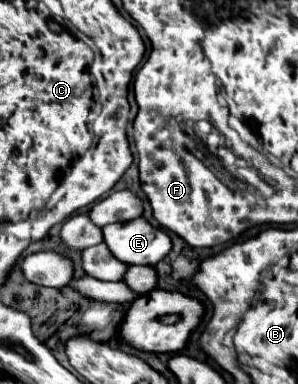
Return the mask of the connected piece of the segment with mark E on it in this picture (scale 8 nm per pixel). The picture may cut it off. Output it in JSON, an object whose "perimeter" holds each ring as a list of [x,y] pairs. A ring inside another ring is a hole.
{"perimeter":[[[143,216],[103,228],[105,244],[115,258],[127,264],[157,264],[171,252],[171,238],[165,230],[151,226]]]}

